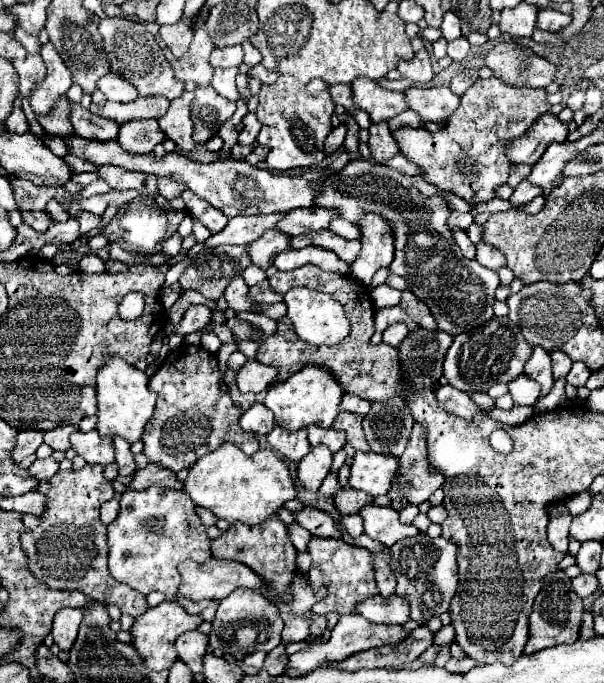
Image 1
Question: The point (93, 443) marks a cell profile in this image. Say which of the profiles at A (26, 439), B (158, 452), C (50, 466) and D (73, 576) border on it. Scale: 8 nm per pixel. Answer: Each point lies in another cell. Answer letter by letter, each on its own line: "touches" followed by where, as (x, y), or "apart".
A: apart
B: apart
C: apart
D: touches (96, 463)

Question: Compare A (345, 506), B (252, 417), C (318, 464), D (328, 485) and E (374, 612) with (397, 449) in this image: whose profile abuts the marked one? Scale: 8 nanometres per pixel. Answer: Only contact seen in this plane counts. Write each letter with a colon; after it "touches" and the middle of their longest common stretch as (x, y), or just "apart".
A: apart
B: apart
C: apart
D: apart
E: apart

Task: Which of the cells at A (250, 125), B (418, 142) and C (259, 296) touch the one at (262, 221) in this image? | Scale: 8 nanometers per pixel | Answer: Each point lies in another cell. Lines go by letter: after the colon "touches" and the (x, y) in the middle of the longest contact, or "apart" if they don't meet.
A: apart
B: apart
C: apart

